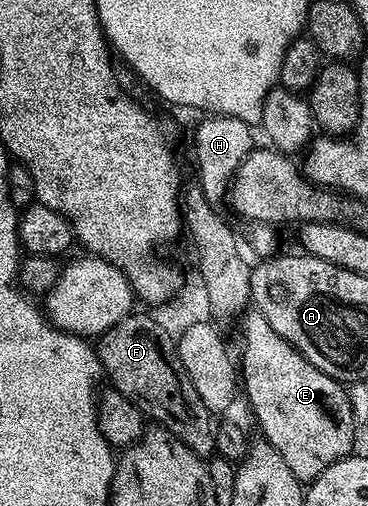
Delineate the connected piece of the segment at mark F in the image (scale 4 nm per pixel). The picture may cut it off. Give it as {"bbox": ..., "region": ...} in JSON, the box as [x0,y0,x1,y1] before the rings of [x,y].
{"bbox":[96,313,216,459],"region":[[[131,313],[112,329],[97,336],[96,350],[102,363],[109,386],[119,391],[132,405],[136,405],[145,418],[165,427],[178,440],[184,441],[194,453],[203,459],[213,456],[216,451],[214,421],[204,401],[196,394],[184,365],[180,365],[175,340],[153,320],[150,313]]]}

